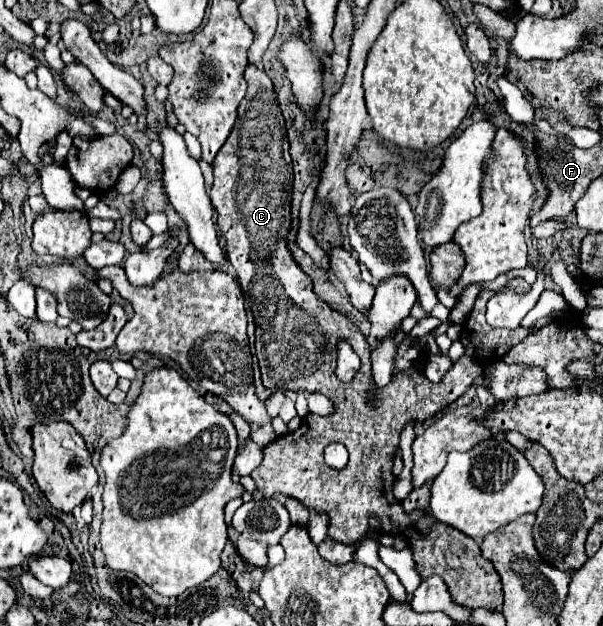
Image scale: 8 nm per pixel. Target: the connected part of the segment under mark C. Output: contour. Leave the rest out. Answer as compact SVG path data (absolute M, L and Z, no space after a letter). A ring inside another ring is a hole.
M247 66L245 80L249 88L239 104L235 130L231 130L213 162L215 182L209 196L219 214L217 226L227 240L227 258L237 270L255 318L255 348L263 384L267 388L281 388L281 382L291 382L291 388L297 384L293 390L317 390L331 398L335 406L331 416L307 414L299 430L287 432L267 444L263 448L263 462L251 472L251 478L265 498L281 494L299 500L305 508L327 514L329 536L343 544L355 544L365 538L369 518L379 518L379 534L405 532L413 550L415 568L423 580L435 574L441 576L453 602L459 606L501 610L501 578L491 562L481 556L479 544L435 520L429 510L405 512L403 504L393 496L395 476L391 474L401 430L409 422L433 418L463 396L475 378L483 374L483 368L473 358L461 356L437 384L429 382L421 370L411 366L395 372L389 386L375 388L367 338L349 316L329 308L315 296L311 278L299 268L287 248L293 206L317 174L317 158L325 152L325 128L321 120L311 124L311 116L299 108L283 108L287 110L283 112L277 104L271 78L257 66ZM337 338L349 340L361 358L361 370L349 384L343 384L335 376ZM309 368L315 370L309 372ZM327 442L347 442L349 464L343 470L333 470L323 462L323 446Z

